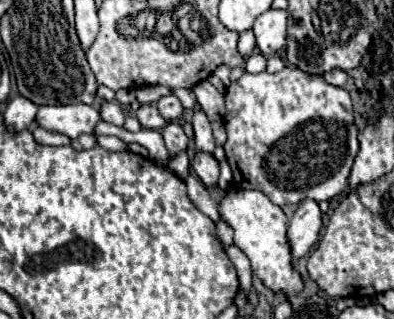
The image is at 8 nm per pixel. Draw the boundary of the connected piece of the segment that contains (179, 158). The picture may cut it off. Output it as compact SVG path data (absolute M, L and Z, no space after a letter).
M186 151L178 154L172 159L168 164L168 168L172 173L184 179L184 177L188 175L188 169L190 169L190 163L188 163L188 155L186 155Z

